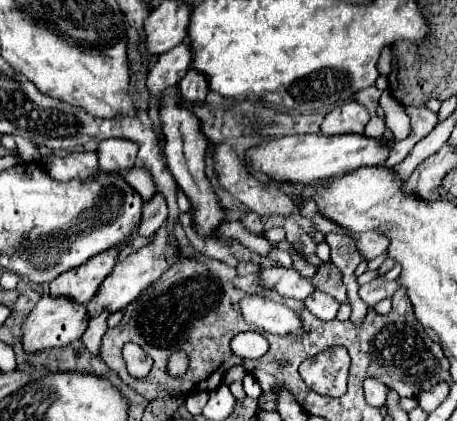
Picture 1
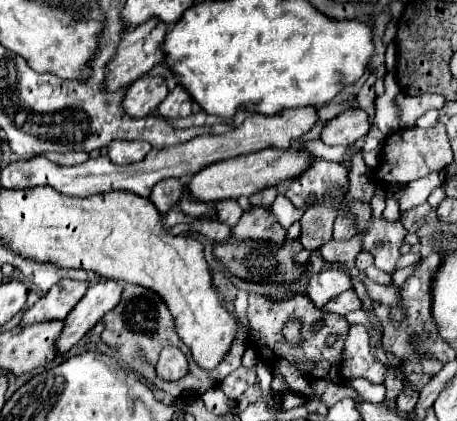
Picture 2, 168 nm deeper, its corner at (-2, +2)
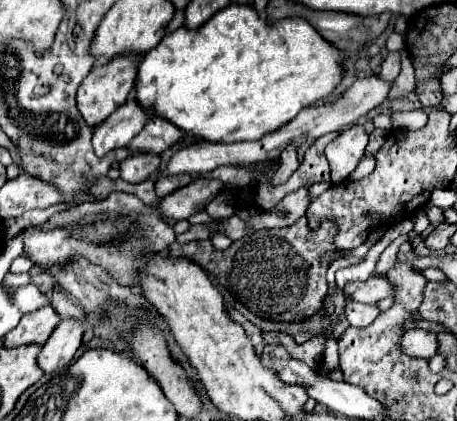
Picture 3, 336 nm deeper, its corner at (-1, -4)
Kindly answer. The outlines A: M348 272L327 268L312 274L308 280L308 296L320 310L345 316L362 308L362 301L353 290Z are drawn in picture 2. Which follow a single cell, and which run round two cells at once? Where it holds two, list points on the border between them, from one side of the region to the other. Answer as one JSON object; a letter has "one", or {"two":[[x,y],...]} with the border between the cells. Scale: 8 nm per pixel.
{"A":{"two":[[352,290],[349,289],[334,296],[324,306],[324,309]]}}

